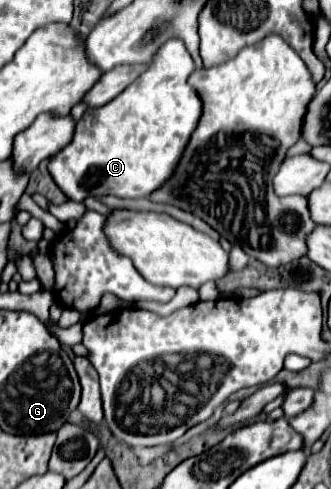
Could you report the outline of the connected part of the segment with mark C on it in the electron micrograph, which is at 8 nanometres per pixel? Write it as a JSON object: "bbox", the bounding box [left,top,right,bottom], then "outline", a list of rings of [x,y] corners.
{"bbox":[49,39,201,201],"outline":[[[169,39],[151,61],[151,67],[113,103],[85,111],[73,141],[49,159],[49,173],[67,199],[83,201],[89,195],[147,197],[171,177],[201,117],[201,99],[187,83],[191,71],[193,59],[183,41]]]}

